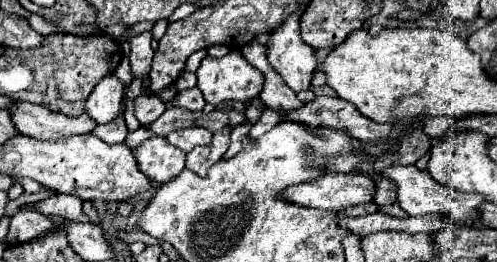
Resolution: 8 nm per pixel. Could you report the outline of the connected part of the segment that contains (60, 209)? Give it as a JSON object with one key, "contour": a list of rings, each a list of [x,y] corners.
{"contour":[[[58,195],[58,199],[46,199],[46,201],[34,203],[32,207],[38,207],[46,215],[56,215],[56,217],[64,217],[70,221],[90,223],[88,215],[84,215],[84,211],[82,211],[82,199],[78,199],[78,197]]]}

